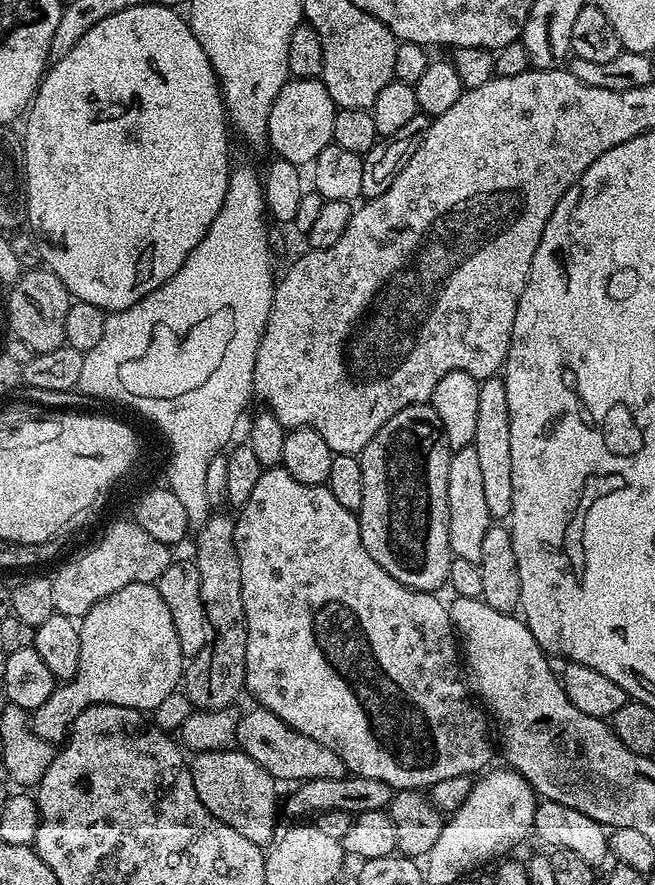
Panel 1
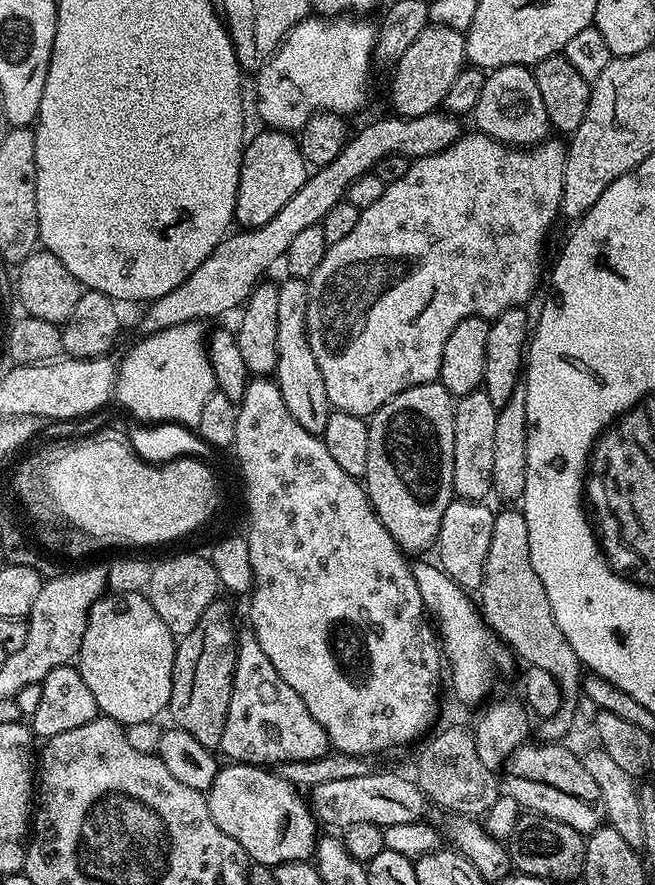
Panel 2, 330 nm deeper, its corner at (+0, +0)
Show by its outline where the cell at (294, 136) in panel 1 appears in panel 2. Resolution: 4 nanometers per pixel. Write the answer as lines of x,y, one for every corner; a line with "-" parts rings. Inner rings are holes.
263,130
256,137
249,139
244,146
244,157
238,178
238,194
236,195
235,223
241,229
266,226
298,190
308,180
310,175
309,165
305,164
300,145
295,135

